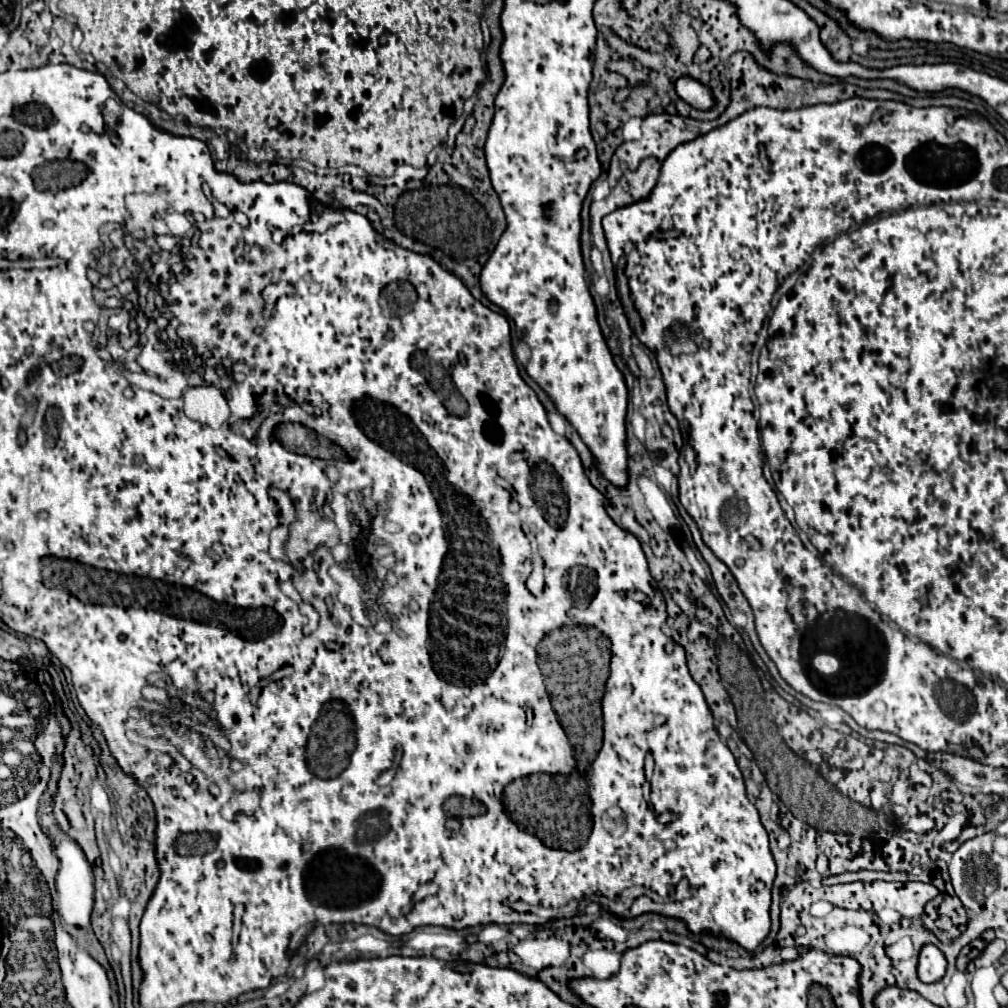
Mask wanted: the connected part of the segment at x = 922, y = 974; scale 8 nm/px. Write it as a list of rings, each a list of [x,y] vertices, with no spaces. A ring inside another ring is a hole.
[[[923,945],[919,953],[919,965],[917,973],[923,983],[935,983],[945,975],[945,955],[935,945]]]

